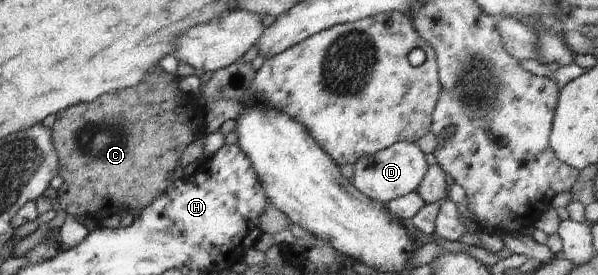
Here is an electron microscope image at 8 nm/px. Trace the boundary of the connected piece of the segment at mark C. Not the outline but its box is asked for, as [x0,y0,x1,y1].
[51,63,202,218]

